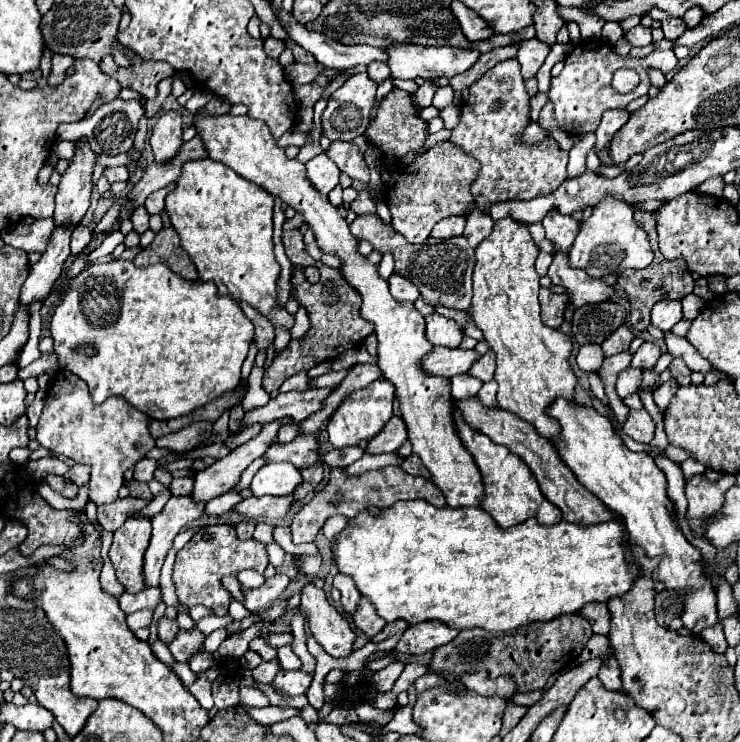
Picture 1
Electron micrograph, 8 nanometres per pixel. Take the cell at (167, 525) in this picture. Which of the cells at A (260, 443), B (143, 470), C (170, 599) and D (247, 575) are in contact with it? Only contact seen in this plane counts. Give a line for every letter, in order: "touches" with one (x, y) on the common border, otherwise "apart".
A: touches (196, 502)
B: apart
C: touches (162, 565)
D: apart

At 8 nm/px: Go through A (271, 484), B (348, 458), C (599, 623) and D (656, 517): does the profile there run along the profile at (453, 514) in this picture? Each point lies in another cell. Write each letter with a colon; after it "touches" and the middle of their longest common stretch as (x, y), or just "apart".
A: apart
B: apart
C: touches (592, 602)
D: touches (647, 554)

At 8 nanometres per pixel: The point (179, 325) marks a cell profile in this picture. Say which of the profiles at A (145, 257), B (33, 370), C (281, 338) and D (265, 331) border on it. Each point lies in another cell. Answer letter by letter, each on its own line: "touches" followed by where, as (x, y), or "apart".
A: touches (168, 268)
B: touches (57, 359)
C: apart
D: touches (247, 318)

